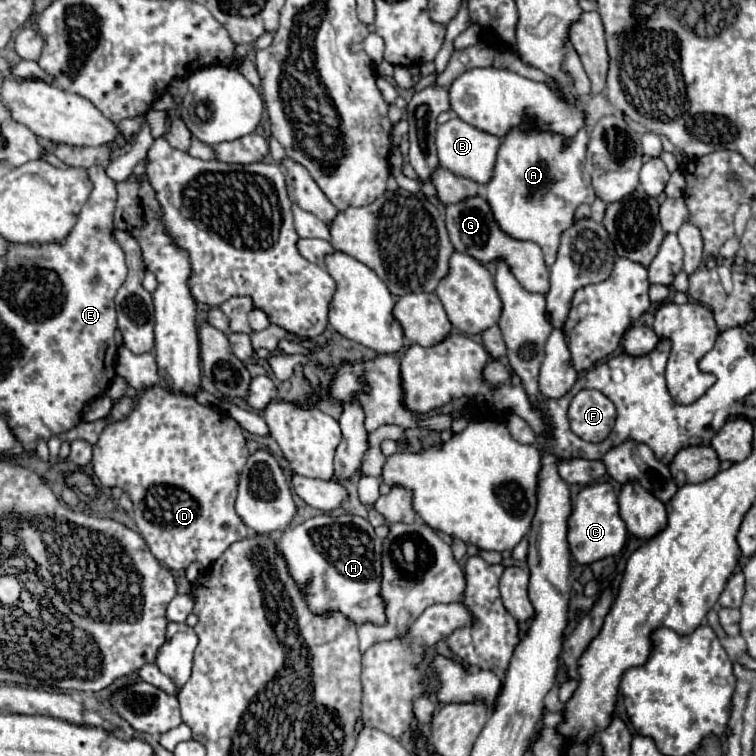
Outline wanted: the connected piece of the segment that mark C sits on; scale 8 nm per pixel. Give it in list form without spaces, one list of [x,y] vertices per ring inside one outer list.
[[[594,482],[584,486],[576,500],[574,512],[568,520],[570,552],[580,564],[592,564],[606,556],[616,556],[626,544],[626,524],[618,514],[618,498],[614,486],[608,482]]]

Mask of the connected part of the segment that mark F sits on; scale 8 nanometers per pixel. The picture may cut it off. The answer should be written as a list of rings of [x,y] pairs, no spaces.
[[[580,390],[570,402],[570,428],[586,442],[606,440],[614,420],[616,408],[600,390]]]

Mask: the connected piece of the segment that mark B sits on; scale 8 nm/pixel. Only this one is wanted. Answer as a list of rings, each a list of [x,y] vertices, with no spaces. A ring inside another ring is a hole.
[[[450,118],[446,124],[438,126],[436,130],[436,148],[438,148],[438,160],[444,170],[450,170],[452,174],[458,174],[462,178],[470,178],[478,184],[486,184],[492,178],[494,162],[496,162],[496,152],[500,146],[500,138],[482,132],[460,118]]]

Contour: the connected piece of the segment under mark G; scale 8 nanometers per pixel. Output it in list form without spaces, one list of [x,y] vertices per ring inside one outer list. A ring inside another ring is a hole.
[[[474,196],[474,198],[468,198],[466,202],[446,206],[446,228],[448,228],[454,250],[468,254],[480,262],[494,262],[498,258],[504,258],[524,290],[538,292],[538,294],[548,292],[548,268],[544,264],[540,246],[534,242],[520,242],[506,236],[496,224],[492,210],[484,198]]]

